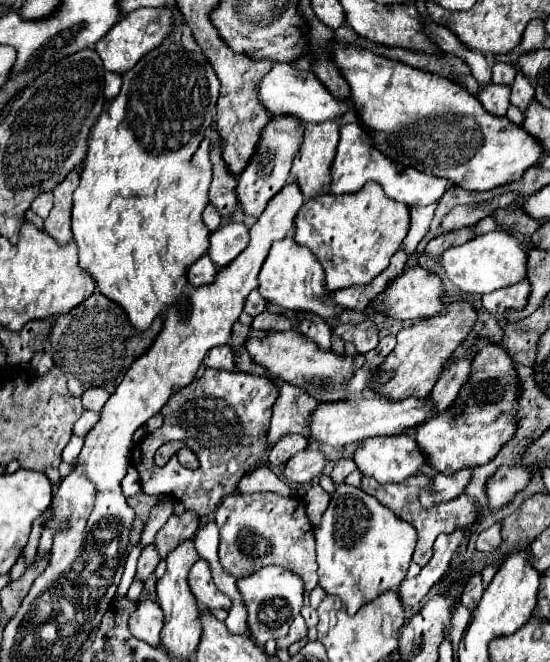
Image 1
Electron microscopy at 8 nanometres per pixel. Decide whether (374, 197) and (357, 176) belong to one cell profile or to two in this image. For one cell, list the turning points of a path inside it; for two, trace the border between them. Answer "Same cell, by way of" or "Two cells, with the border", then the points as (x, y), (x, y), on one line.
Two cells, with the border (328, 192), (340, 196), (353, 194), (361, 191), (369, 181), (374, 181), (381, 185), (387, 197), (401, 203), (406, 203), (410, 207)

